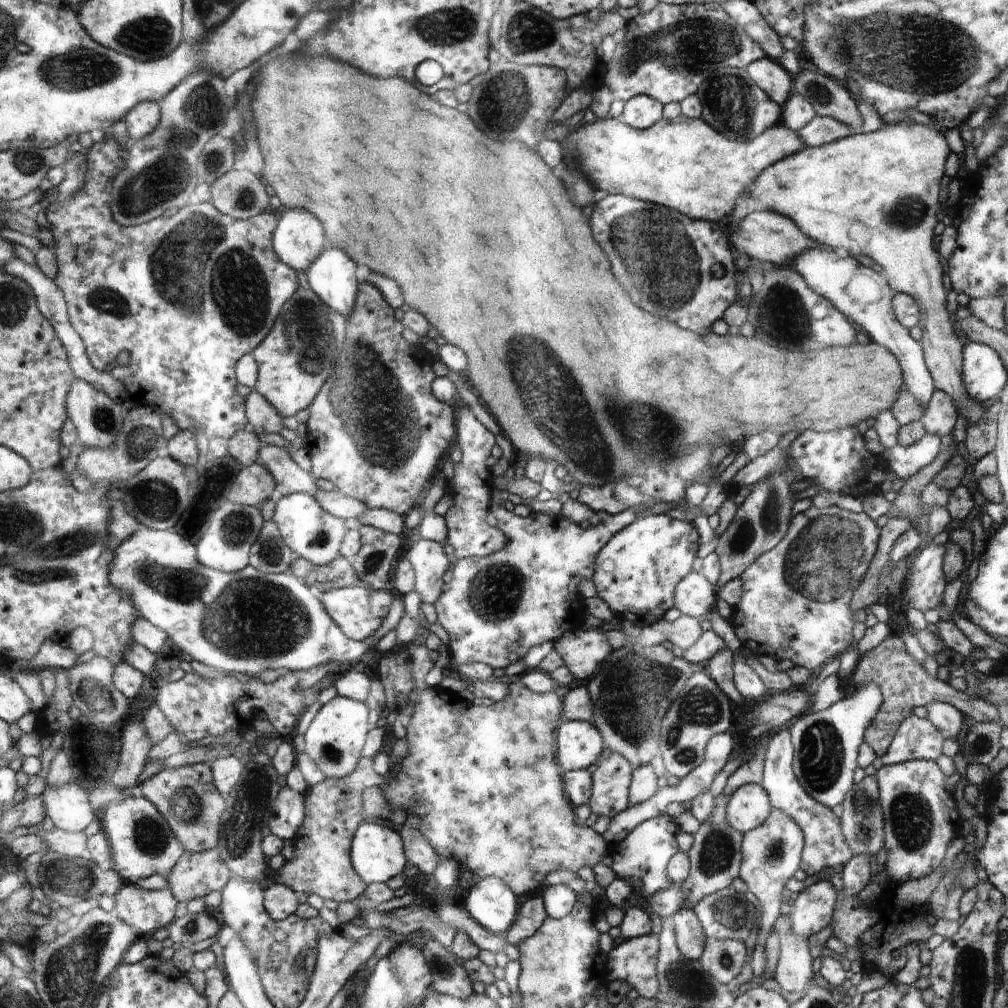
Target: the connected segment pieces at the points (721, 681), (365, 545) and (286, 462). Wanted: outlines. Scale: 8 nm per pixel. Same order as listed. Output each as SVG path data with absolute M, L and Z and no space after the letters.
M726 644L724 650L720 650L716 656L712 656L712 660L708 662L705 672L708 672L710 677L713 677L718 685L722 688L722 692L734 700L734 704L745 708L745 698L736 690L732 675L733 675L733 652Z
M362 526L360 536L362 546L352 562L356 576L362 582L360 586L392 590L392 562L402 546L400 538L372 526Z
M264 444L258 452L259 463L266 464L270 472L274 472L274 480L278 480L278 492L276 496L288 496L290 492L304 492L314 494L316 492L316 480L310 472L304 472L296 466L296 461L290 452L286 454L282 448L276 445Z

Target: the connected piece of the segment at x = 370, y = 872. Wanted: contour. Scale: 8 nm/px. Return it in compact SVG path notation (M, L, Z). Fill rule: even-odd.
M376 824L360 825L353 850L354 868L362 872L366 884L387 882L388 878L402 874L408 862L400 834Z

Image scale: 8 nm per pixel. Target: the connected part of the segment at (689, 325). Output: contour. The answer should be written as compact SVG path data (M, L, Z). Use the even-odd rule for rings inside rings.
M608 194L596 202L590 224L594 224L594 236L598 236L598 244L606 248L606 256L610 256L610 264L614 264L614 276L622 280L622 288L630 292L630 300L634 300L634 304L642 304L642 308L648 312L666 316L668 320L674 320L674 324L682 324L682 328L704 336L712 332L712 324L722 318L724 310L736 300L738 280L742 276L734 264L730 240L718 224L710 224L706 220L690 220L688 216L670 208L634 200L622 194ZM712 264L722 264L724 276L714 278L710 272Z

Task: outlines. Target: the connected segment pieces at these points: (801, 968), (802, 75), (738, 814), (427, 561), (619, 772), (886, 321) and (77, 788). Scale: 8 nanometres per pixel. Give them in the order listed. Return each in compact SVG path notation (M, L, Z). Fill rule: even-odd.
M790 914L782 916L774 924L774 932L780 942L780 950L774 980L788 992L802 992L812 984L814 959L808 951L808 941L792 932Z
M801 69L794 76L792 92L810 102L817 115L842 121L852 134L860 132L864 120L856 102L848 96L848 90L840 86L840 82L834 82L820 72Z
M746 783L731 795L726 807L728 824L744 834L758 828L770 814L769 794L763 786Z
M418 540L408 550L406 558L416 572L416 594L422 602L434 604L440 596L442 576L450 564L442 546L430 540Z
M610 754L594 770L594 792L590 808L596 816L614 818L629 807L630 764L618 754Z
M824 246L798 256L798 259L792 262L792 270L805 277L806 284L814 289L814 292L821 293L834 308L838 308L844 316L866 330L870 340L893 352L901 363L905 379L904 388L925 408L936 390L932 373L928 365L924 364L925 354L922 354L920 344L910 336L910 332L904 328L892 310L892 290L891 286L888 286L889 282L871 267L858 264L850 255L840 258L836 252Z
M76 780L48 790L46 806L56 826L66 832L84 832L96 820L96 812L90 806L90 796Z

